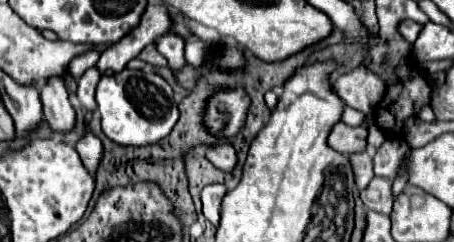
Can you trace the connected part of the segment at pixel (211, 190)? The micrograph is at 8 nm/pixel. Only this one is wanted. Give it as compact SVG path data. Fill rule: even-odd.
M209 184L201 192L203 214L213 226L219 226L219 210L221 210L221 200L223 200L225 192L227 192L227 188L223 184Z

